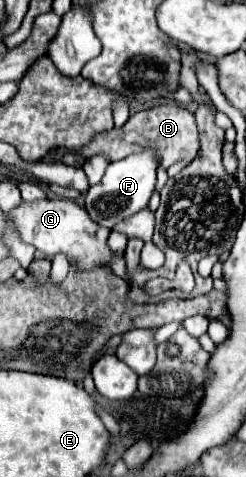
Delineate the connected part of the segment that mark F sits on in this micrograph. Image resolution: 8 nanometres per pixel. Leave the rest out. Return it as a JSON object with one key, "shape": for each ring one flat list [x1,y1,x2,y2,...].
{"shape":[[145,147,139,153,133,153,121,161,111,163,107,167,101,183,89,187,87,197,85,197,85,209,93,217,93,221,97,221,99,225,103,225,107,229,113,229,113,225,117,225,119,221,145,209,155,191,159,161,161,159,157,157,157,149]]}

